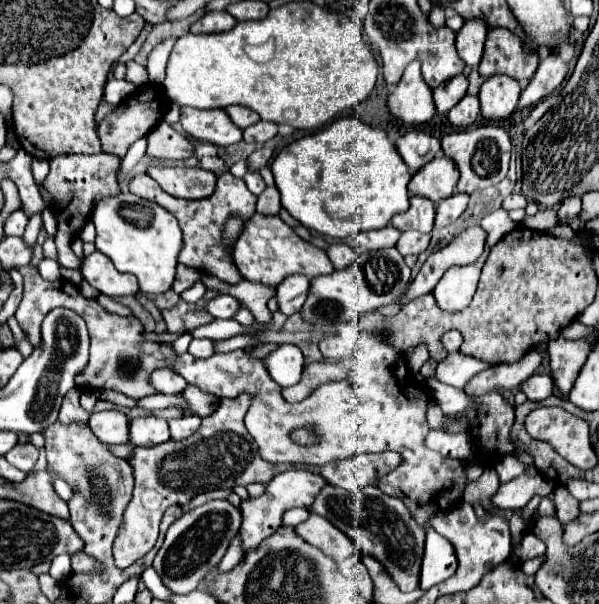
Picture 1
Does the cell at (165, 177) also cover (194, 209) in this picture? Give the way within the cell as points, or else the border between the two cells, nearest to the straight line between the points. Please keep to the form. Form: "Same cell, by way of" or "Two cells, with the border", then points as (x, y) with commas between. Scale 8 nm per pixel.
Two cells, with the border (147, 174), (167, 194), (183, 200), (210, 198), (215, 191), (218, 177)

